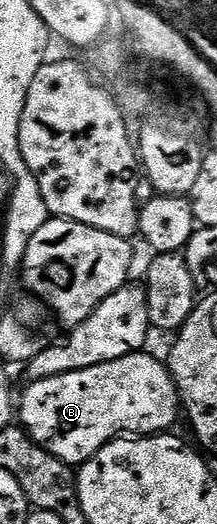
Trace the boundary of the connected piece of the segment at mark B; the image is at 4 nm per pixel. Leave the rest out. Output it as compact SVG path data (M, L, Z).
M150 351L129 353L127 357L121 357L115 361L109 361L108 363L100 363L96 367L88 367L84 371L72 371L64 375L56 375L52 379L30 381L27 386L27 389L22 393L22 397L20 393L20 424L22 428L26 430L28 436L30 436L36 444L40 447L44 447L52 455L56 455L56 459L60 459L63 463L71 467L80 467L84 462L91 461L109 441L121 438L123 435L165 434L167 431L173 430L170 428L177 423L178 413L180 417L180 398L178 396L178 388L174 382L174 376L170 374L169 368L167 368L163 362L161 365L161 363L150 354Z

